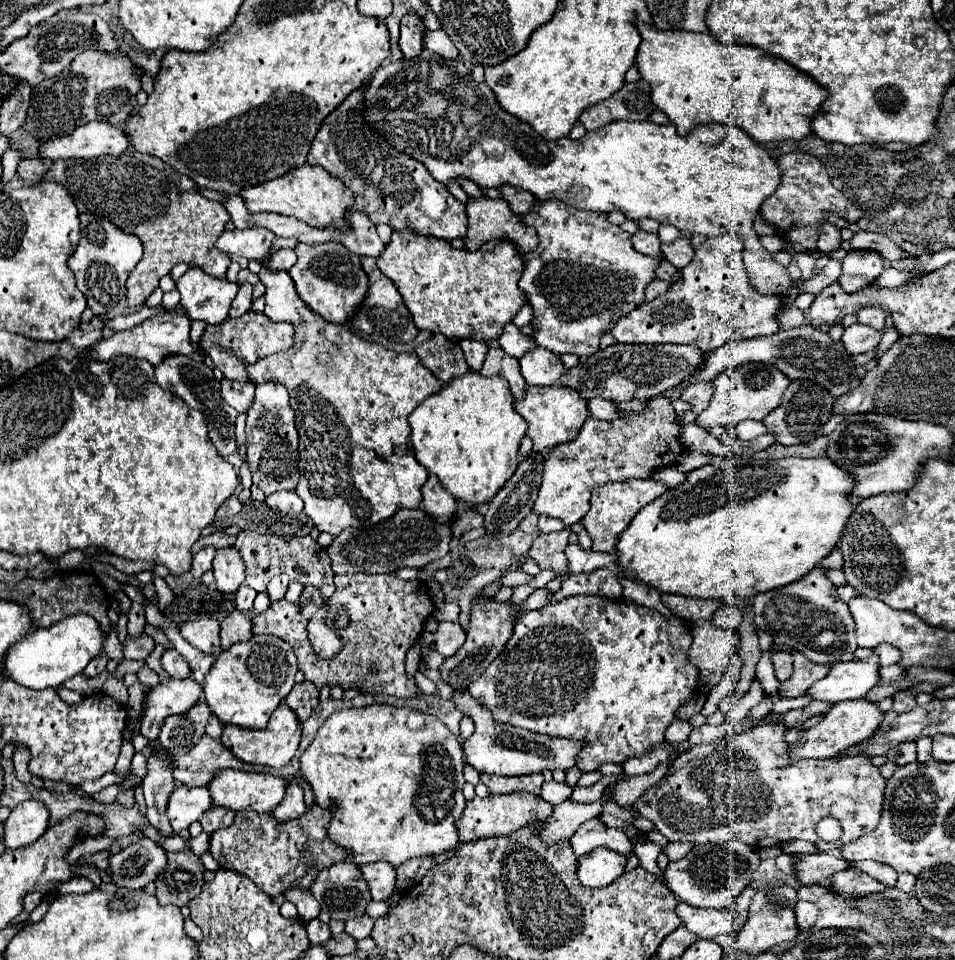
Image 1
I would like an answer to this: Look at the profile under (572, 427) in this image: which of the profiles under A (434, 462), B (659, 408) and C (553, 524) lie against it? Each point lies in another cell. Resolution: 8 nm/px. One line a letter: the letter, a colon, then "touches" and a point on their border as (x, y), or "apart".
A: touches (521, 416)
B: touches (570, 439)
C: apart

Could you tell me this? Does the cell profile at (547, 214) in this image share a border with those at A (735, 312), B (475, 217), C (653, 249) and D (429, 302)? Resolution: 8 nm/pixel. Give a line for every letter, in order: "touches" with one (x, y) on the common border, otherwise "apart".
A: touches (626, 315)
B: touches (534, 230)
C: touches (638, 251)
D: touches (520, 277)

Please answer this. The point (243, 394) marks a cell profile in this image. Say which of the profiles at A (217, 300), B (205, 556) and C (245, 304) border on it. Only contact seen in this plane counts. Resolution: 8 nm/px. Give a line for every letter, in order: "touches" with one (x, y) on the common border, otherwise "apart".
A: apart
B: apart
C: apart

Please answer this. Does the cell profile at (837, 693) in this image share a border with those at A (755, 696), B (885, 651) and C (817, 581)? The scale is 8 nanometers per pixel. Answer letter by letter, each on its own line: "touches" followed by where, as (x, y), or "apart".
A: apart
B: touches (878, 658)
C: touches (842, 661)

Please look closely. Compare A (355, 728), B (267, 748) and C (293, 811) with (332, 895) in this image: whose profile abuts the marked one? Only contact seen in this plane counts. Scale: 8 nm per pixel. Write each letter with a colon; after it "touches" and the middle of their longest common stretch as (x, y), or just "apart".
A: touches (352, 863)
B: apart
C: apart

